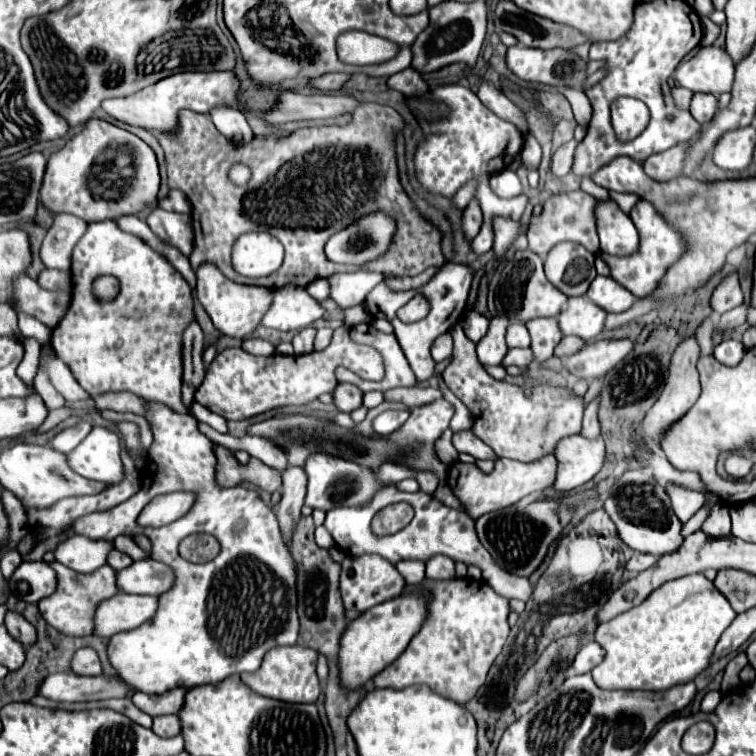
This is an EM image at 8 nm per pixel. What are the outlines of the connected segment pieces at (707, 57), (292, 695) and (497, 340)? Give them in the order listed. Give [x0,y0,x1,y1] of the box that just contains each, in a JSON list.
[[675,47,733,97],[241,645,321,703],[477,315,509,365]]

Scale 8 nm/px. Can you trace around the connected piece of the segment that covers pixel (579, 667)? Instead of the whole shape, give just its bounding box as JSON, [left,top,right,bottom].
[573,641,605,673]

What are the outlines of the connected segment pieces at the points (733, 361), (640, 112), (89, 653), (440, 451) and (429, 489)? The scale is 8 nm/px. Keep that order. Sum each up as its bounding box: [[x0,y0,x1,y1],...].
[[713,339,745,367],[611,97,649,141],[71,647,101,675],[435,429,459,465],[415,471,439,495]]

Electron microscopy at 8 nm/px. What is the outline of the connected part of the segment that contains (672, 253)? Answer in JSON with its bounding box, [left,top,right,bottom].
[595,199,685,297]

